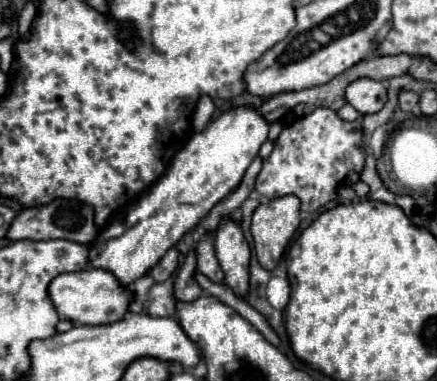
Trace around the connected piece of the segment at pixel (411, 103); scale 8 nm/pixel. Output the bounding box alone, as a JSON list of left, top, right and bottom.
[400,92,420,112]

